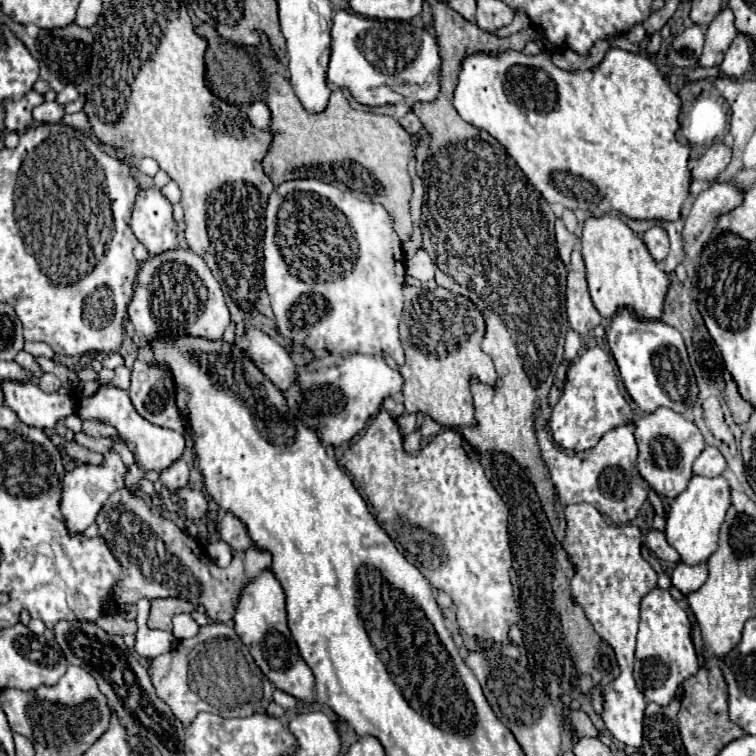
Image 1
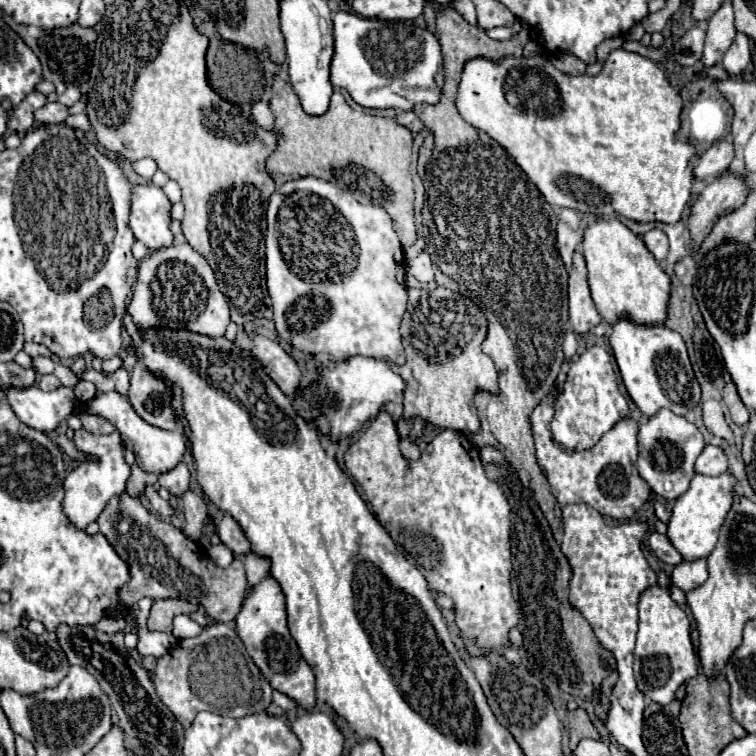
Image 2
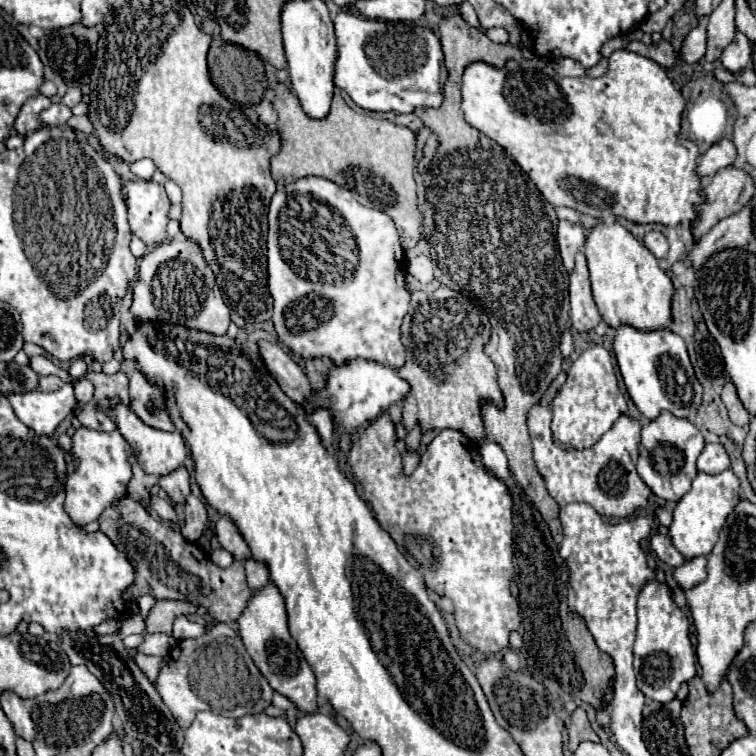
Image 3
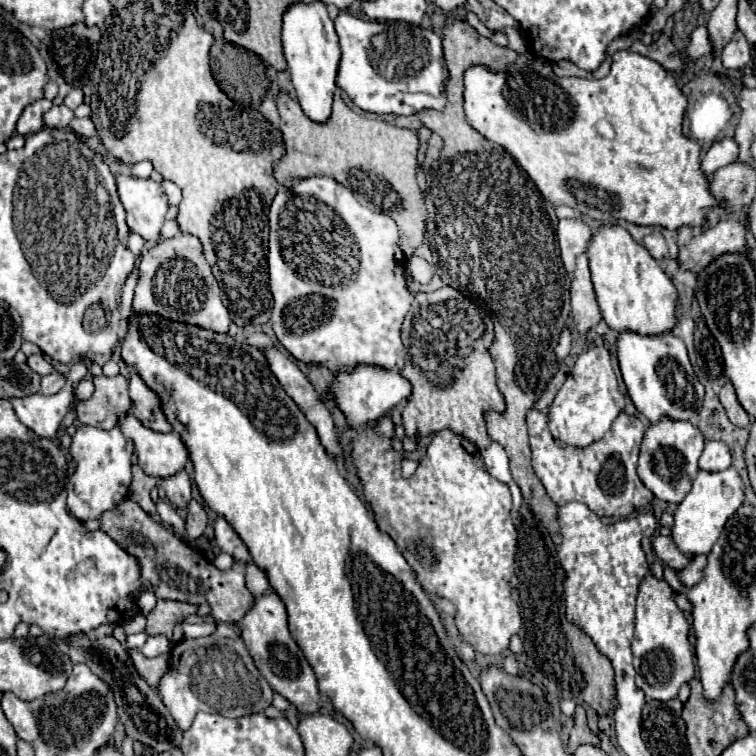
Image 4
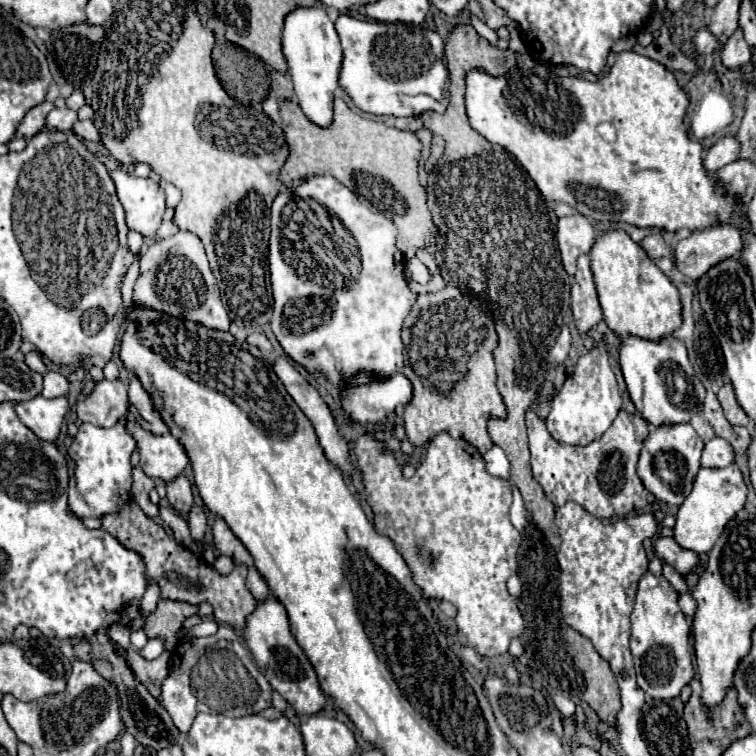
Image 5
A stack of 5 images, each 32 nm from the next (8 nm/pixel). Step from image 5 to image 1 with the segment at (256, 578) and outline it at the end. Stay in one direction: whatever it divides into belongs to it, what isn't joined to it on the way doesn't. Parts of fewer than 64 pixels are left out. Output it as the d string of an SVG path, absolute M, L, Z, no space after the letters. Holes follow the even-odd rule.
M254 544L244 552L244 566L246 566L246 576L248 580L254 580L264 568L268 568L272 562L270 552L264 552L260 548L256 548Z

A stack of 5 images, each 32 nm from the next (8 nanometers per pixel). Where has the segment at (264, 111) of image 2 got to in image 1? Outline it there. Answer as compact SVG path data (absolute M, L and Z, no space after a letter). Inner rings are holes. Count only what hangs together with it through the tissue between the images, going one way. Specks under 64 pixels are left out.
M258 100L254 102L250 108L248 108L248 122L254 126L254 128L260 128L260 130L266 130L270 126L270 110L268 106L264 104L264 100Z

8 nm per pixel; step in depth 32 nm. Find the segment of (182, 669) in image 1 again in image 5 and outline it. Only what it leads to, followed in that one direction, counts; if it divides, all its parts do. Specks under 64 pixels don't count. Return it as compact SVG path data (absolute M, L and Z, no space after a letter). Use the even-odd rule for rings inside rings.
M222 624L216 634L206 636L206 638L186 638L176 646L172 652L172 670L162 682L162 704L170 712L176 728L186 734L188 728L194 722L194 716L198 712L218 712L230 718L238 716L248 716L248 714L258 714L264 708L272 704L272 688L268 680L262 676L262 672L256 668L254 658L248 654L244 648L240 636L236 636L236 630L228 624Z

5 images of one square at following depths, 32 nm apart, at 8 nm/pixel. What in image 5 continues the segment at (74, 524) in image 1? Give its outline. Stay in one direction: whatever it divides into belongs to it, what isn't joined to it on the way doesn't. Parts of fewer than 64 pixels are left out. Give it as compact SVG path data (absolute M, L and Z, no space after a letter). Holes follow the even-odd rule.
M126 418L112 428L98 428L92 424L80 424L78 434L68 448L68 454L76 462L72 488L68 490L68 508L76 518L100 518L108 512L120 510L130 500L132 466L130 456L136 448L136 440L126 432Z

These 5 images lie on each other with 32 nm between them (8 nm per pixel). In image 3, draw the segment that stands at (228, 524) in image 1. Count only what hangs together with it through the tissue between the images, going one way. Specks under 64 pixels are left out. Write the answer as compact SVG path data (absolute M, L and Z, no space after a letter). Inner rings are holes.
M222 516L218 520L218 524L216 524L216 536L218 536L220 546L226 548L228 552L232 552L232 556L236 560L242 560L242 558L250 556L250 548L246 544L246 540L240 536L236 524L228 516Z

